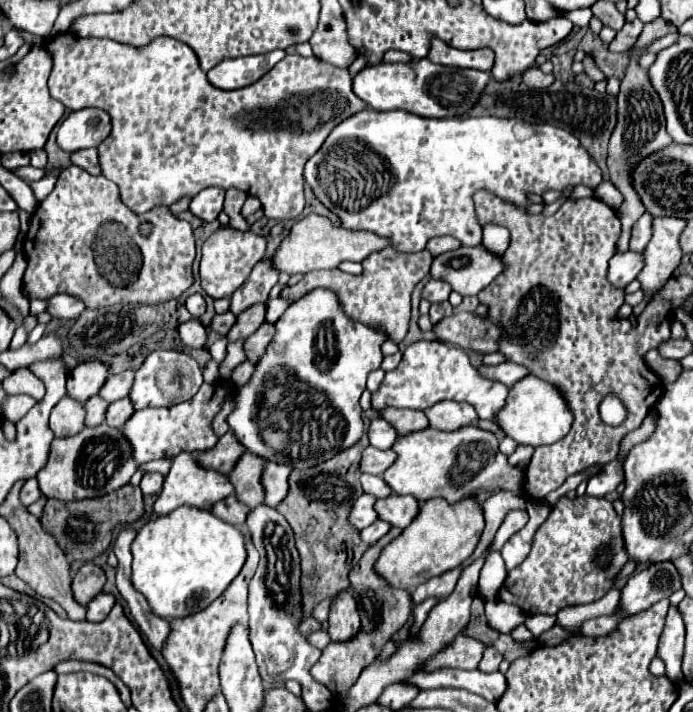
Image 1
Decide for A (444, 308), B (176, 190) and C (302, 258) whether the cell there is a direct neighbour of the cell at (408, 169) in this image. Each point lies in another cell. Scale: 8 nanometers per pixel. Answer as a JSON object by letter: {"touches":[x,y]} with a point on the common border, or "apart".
{"A":"apart","B":{"touches":[325,140]},"C":{"touches":[365,231]}}

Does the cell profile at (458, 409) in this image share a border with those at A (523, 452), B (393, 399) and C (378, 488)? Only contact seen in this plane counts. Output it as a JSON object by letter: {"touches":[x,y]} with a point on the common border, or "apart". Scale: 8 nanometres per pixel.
{"A":"apart","B":{"touches":[458,401]},"C":"apart"}

